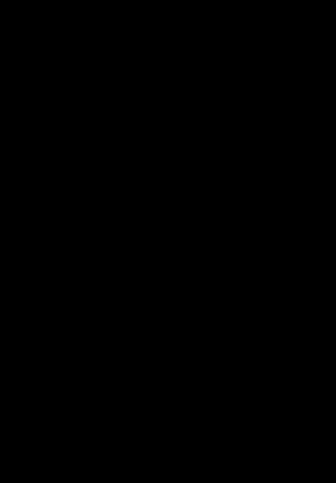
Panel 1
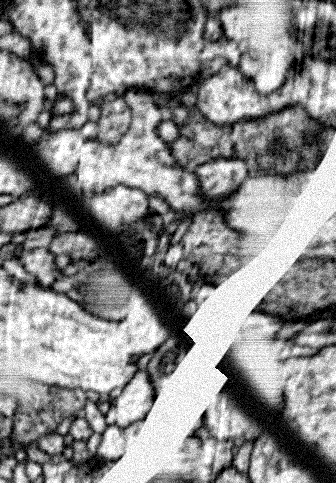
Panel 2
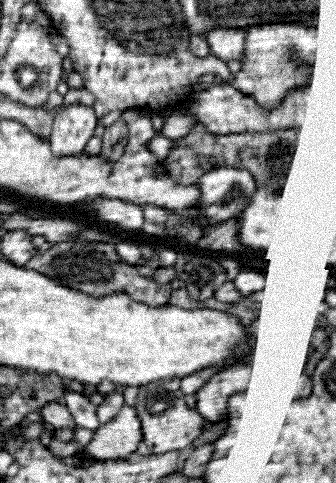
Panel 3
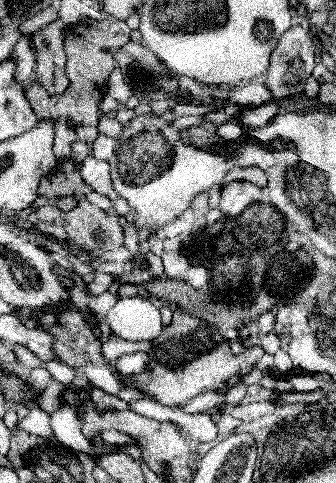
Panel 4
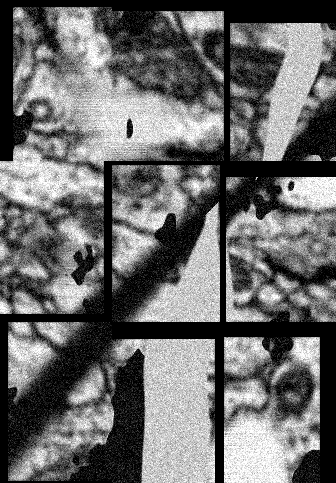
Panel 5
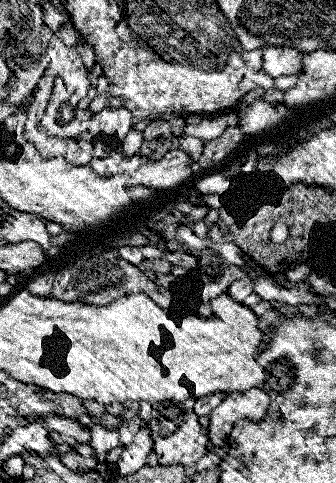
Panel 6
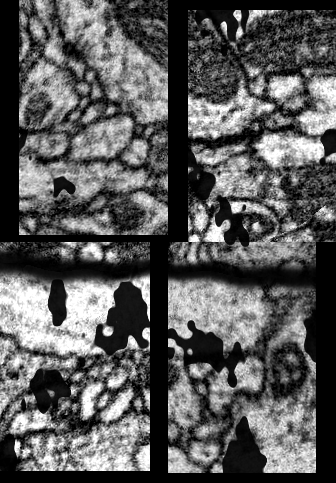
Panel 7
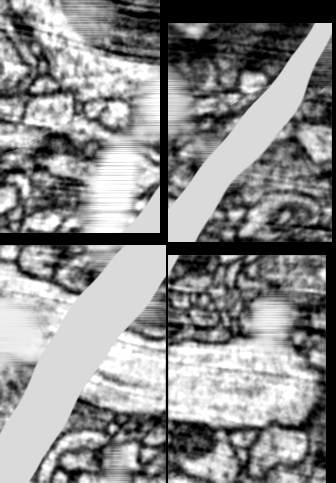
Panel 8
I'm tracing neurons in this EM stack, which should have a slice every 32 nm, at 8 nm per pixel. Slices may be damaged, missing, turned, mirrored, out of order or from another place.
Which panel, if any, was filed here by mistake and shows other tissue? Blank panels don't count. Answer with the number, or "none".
4

